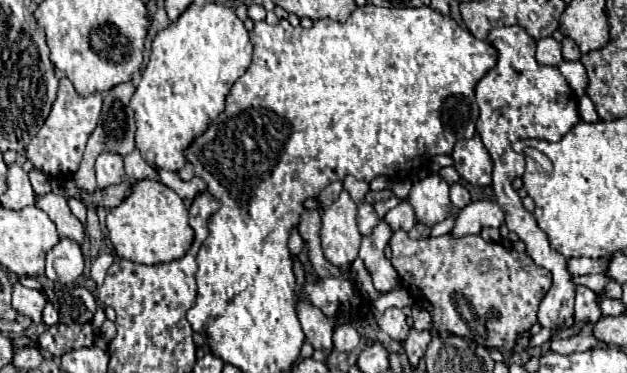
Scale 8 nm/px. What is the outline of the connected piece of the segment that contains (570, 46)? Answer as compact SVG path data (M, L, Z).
M563 38L561 44L563 44L565 60L579 60L581 58L581 50L579 50L579 46L571 38Z

